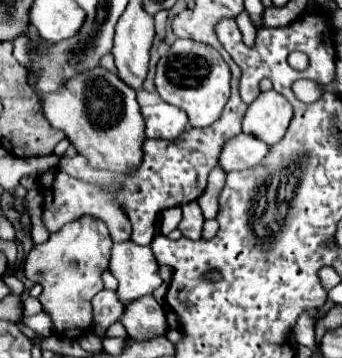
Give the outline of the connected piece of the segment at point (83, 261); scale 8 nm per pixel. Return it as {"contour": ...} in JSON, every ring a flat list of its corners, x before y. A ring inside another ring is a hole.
{"contour":[[82,217,68,223,42,245,32,247,26,257,24,273,30,281,42,285,40,303,50,313,54,331,62,337,76,339,86,333,92,323,92,297,104,289,102,273,108,271,108,255,112,241,102,221,94,217]]}

